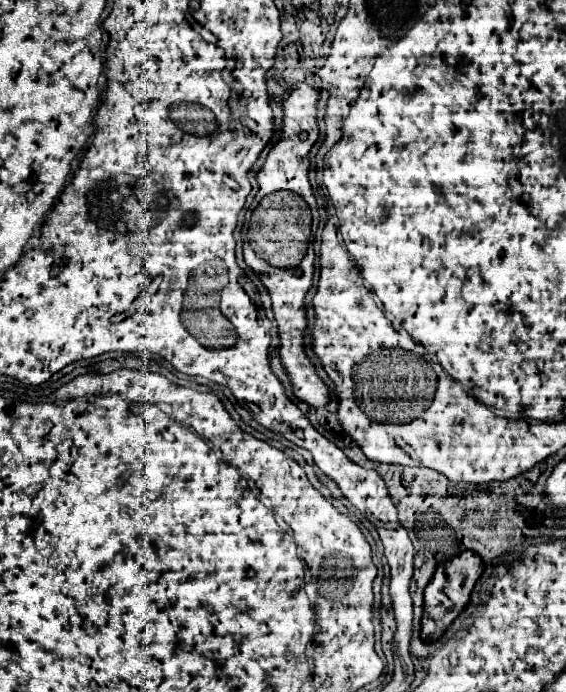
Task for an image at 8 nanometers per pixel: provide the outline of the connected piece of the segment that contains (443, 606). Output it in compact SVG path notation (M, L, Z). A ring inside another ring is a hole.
M463 551L455 559L439 565L431 583L425 589L425 611L423 611L421 635L427 643L437 641L445 633L445 629L459 617L459 613L467 607L467 603L471 601L471 591L473 591L475 583L479 581L483 567L485 565L483 565L481 557L473 551Z

